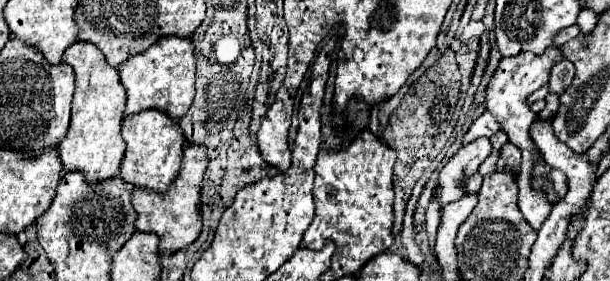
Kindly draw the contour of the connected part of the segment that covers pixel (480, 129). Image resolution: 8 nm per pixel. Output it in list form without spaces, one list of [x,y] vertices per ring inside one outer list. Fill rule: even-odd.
[[[484,111],[484,113],[470,125],[468,133],[464,135],[464,145],[470,143],[470,141],[474,141],[474,139],[478,139],[478,137],[482,137],[482,135],[484,135],[484,137],[492,137],[498,129],[500,129],[500,123],[492,117],[492,113]]]

